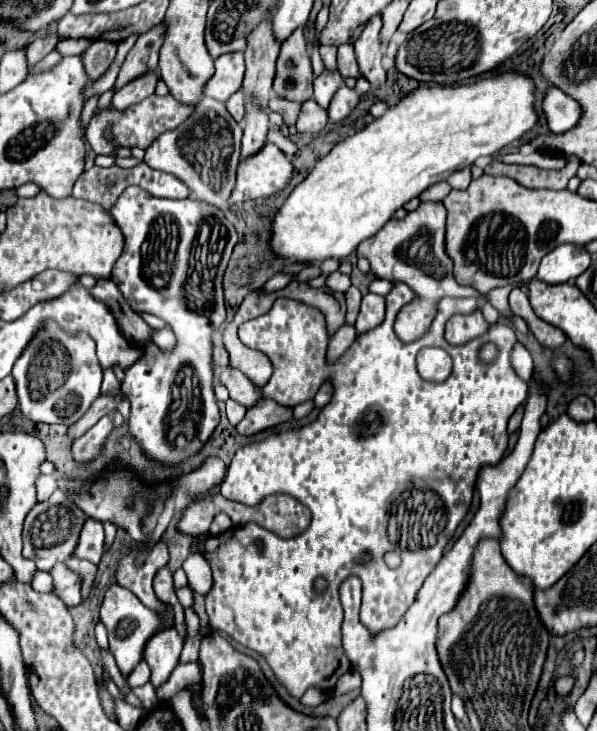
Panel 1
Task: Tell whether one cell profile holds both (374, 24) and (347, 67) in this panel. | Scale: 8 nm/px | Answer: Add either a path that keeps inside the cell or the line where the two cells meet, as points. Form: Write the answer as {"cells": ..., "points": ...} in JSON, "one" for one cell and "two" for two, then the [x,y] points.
{"cells":"two","points":[[353,44],[354,53],[356,56],[356,61],[361,76]]}

